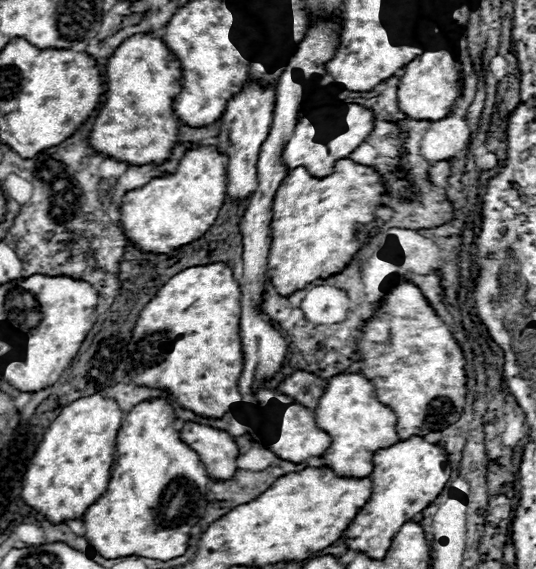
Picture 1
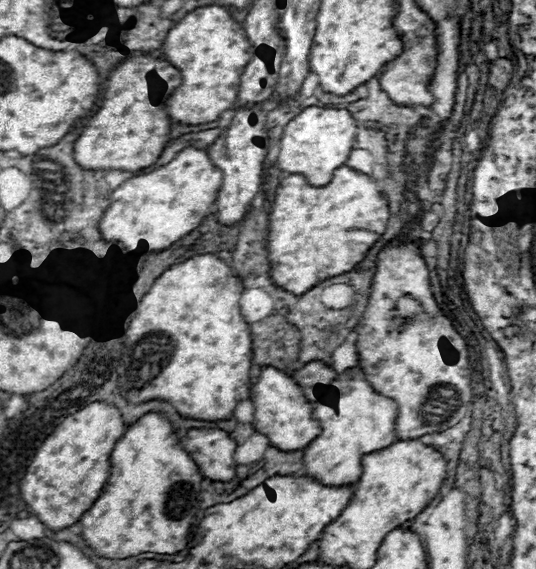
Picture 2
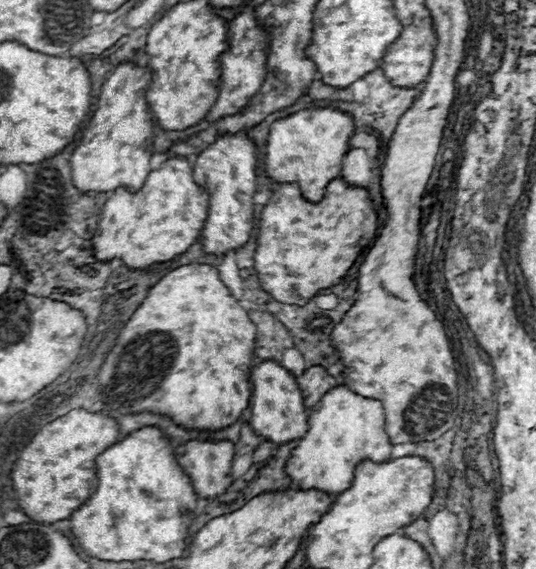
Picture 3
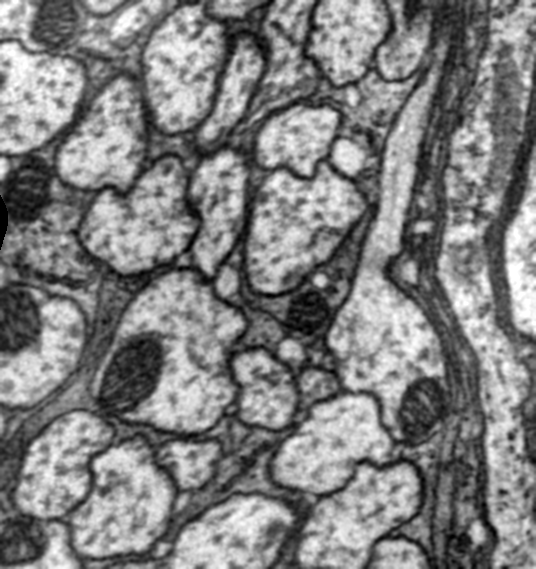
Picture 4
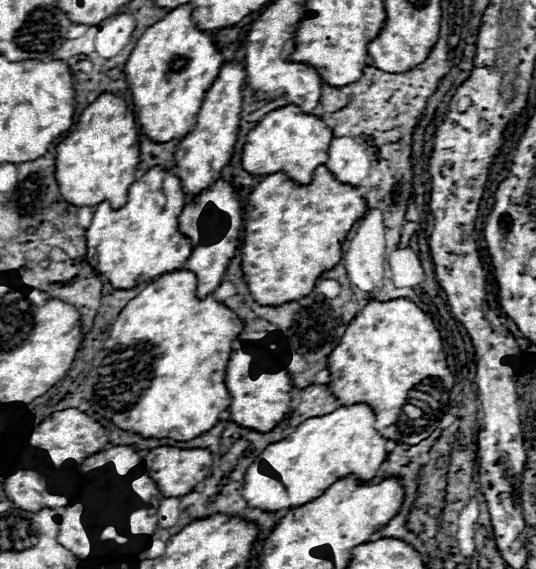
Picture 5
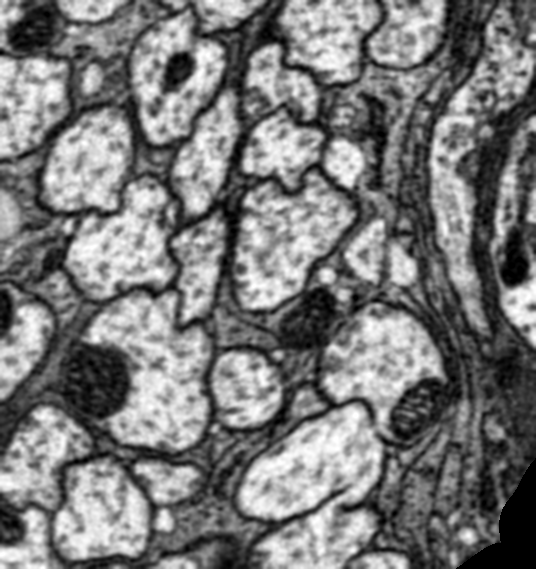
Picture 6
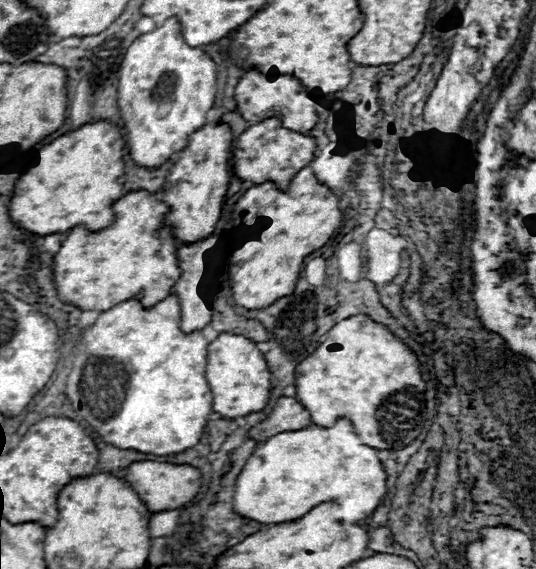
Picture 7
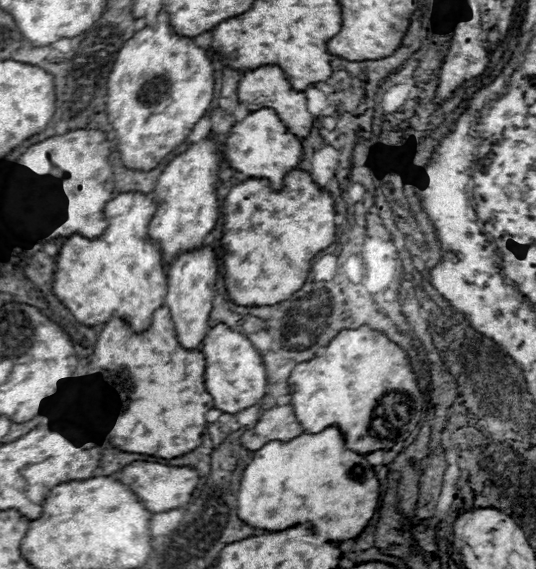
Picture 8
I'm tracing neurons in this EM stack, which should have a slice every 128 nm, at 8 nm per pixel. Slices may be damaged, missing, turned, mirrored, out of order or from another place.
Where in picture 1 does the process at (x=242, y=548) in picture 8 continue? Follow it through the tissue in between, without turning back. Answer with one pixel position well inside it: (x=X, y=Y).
(x=407, y=480)

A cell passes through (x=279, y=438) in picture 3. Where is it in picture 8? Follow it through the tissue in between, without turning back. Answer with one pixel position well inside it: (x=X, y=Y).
(x=235, y=377)

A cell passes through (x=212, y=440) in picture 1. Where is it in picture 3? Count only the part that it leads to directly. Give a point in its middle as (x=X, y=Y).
(x=211, y=466)

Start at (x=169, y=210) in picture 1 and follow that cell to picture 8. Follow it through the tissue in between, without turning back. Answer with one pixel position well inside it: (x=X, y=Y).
(x=126, y=274)

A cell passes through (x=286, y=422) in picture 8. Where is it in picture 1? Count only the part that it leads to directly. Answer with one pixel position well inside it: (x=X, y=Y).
(x=304, y=388)

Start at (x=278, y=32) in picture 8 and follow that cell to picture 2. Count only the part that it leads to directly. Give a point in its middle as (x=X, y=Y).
(x=353, y=41)

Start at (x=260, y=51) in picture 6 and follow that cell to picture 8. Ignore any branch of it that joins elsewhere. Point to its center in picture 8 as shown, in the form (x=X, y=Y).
(x=290, y=105)

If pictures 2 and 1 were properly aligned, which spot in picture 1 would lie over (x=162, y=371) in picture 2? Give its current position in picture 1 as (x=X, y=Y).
(x=152, y=373)

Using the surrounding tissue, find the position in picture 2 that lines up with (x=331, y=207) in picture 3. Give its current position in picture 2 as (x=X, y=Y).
(x=331, y=194)

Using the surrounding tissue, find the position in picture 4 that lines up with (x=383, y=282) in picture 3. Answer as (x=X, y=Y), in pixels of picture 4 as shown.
(x=380, y=272)

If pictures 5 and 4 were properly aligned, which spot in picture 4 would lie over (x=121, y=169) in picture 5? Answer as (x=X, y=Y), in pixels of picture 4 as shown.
(x=117, y=164)

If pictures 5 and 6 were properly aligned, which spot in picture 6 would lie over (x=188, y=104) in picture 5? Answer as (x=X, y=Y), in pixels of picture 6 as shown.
(x=196, y=99)

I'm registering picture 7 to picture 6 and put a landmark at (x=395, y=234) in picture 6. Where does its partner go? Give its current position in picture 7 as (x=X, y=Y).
(x=390, y=233)

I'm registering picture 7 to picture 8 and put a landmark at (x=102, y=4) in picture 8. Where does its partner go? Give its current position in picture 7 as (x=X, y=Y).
(x=107, y=6)

